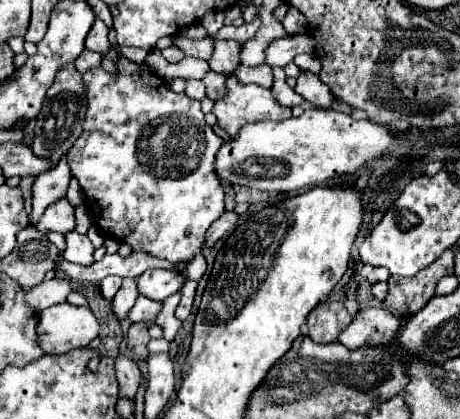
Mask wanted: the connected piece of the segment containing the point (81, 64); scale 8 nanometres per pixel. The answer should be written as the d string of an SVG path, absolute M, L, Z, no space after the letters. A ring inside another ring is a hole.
M84 50L78 58L76 58L76 68L80 74L84 74L88 68L94 68L102 62L102 54L98 52L90 52L90 50Z

